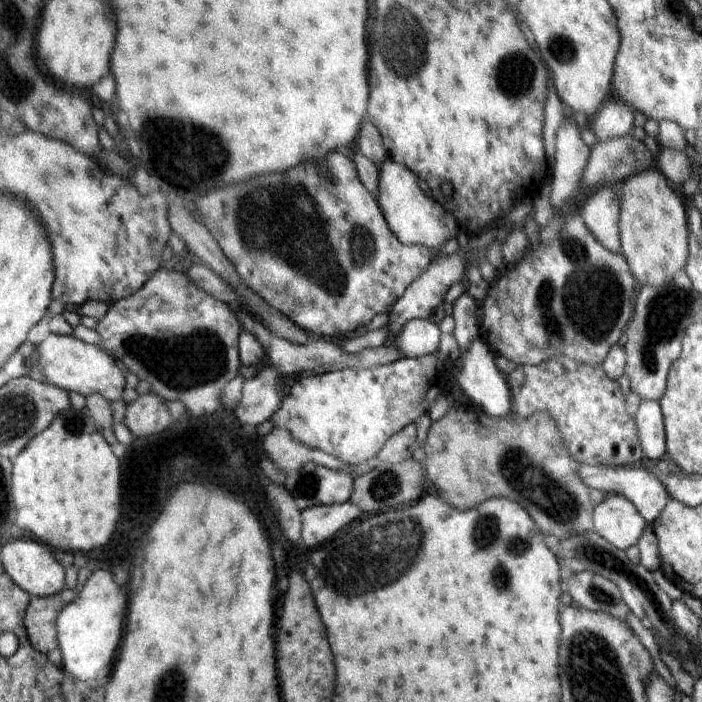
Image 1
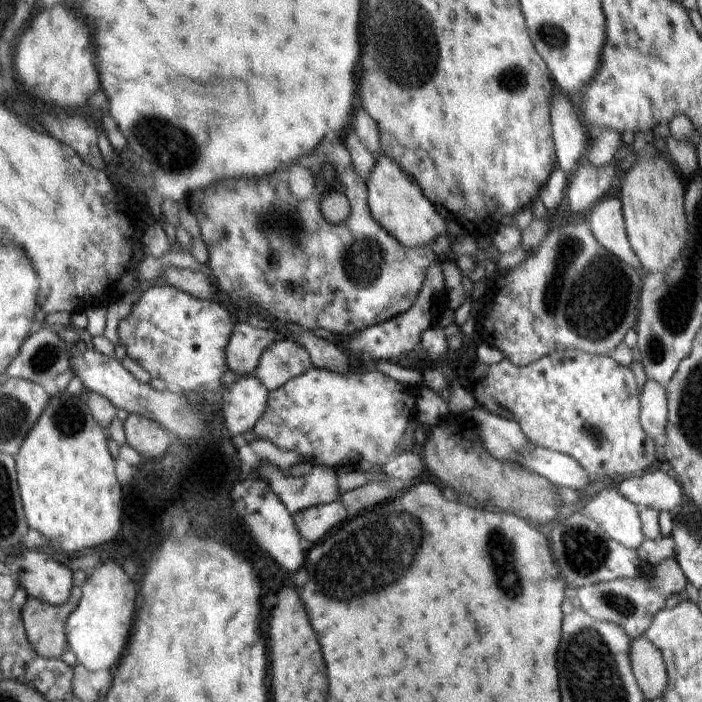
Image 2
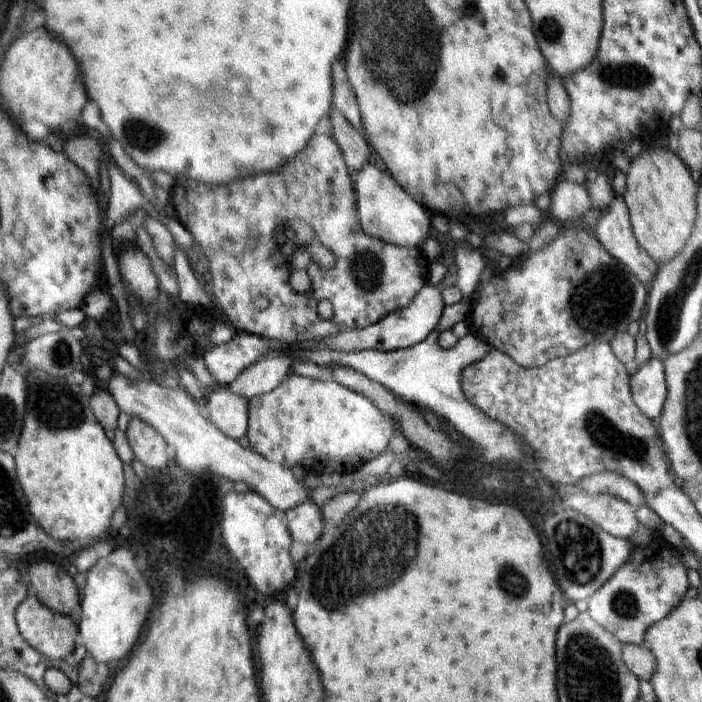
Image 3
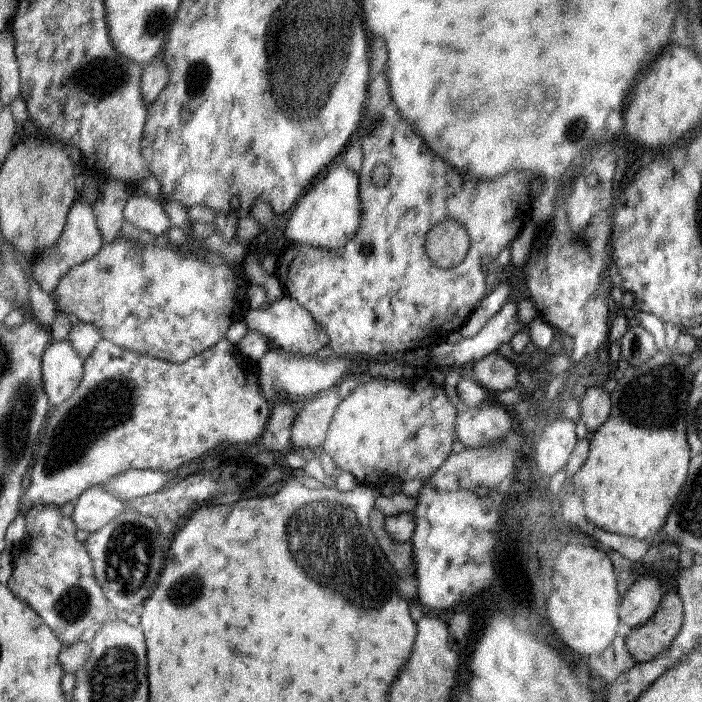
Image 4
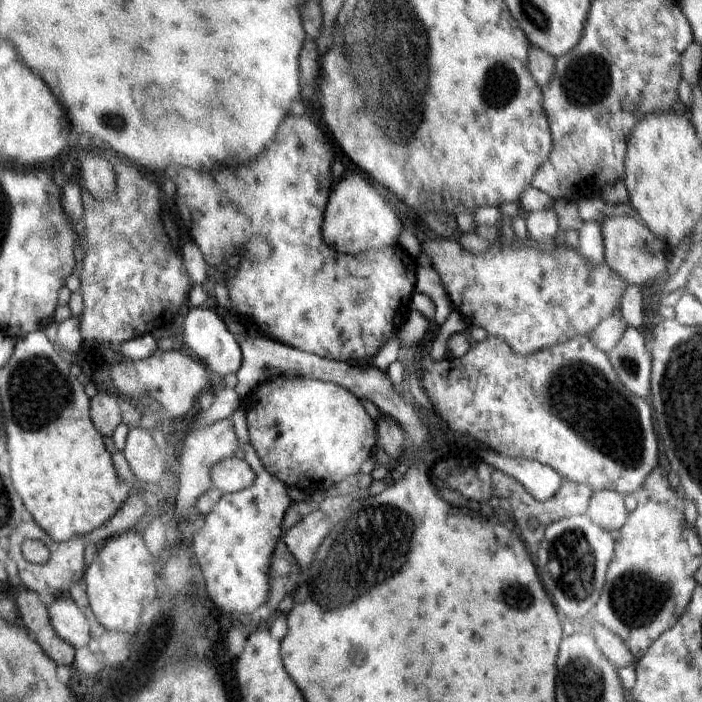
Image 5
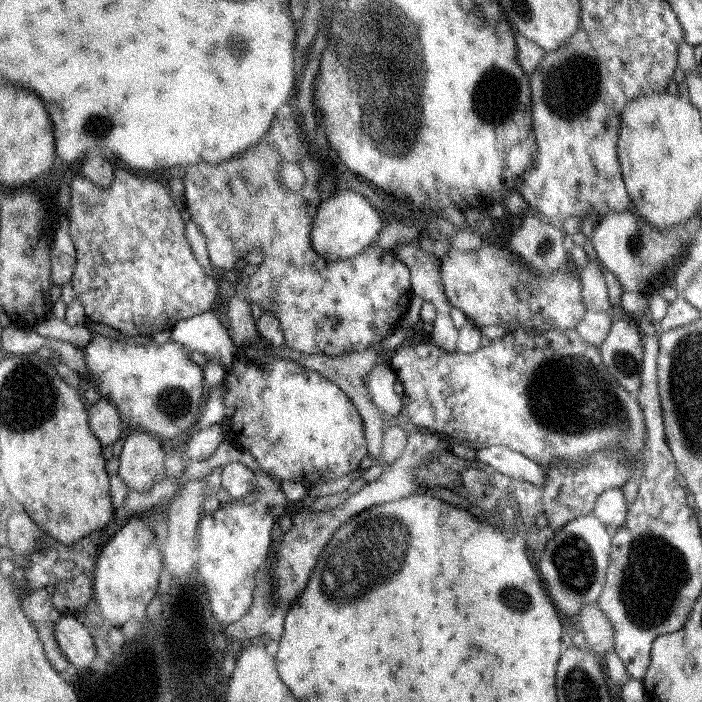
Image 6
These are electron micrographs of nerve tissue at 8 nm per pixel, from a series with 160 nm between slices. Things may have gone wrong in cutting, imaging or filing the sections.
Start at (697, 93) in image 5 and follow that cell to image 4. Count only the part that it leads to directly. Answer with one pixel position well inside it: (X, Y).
(0, 139)

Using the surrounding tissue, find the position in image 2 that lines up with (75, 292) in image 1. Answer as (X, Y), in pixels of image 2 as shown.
(75, 292)

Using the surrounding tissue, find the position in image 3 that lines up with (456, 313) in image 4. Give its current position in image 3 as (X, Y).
(245, 313)

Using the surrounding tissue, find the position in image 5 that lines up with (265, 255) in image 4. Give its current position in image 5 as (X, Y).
(436, 255)

